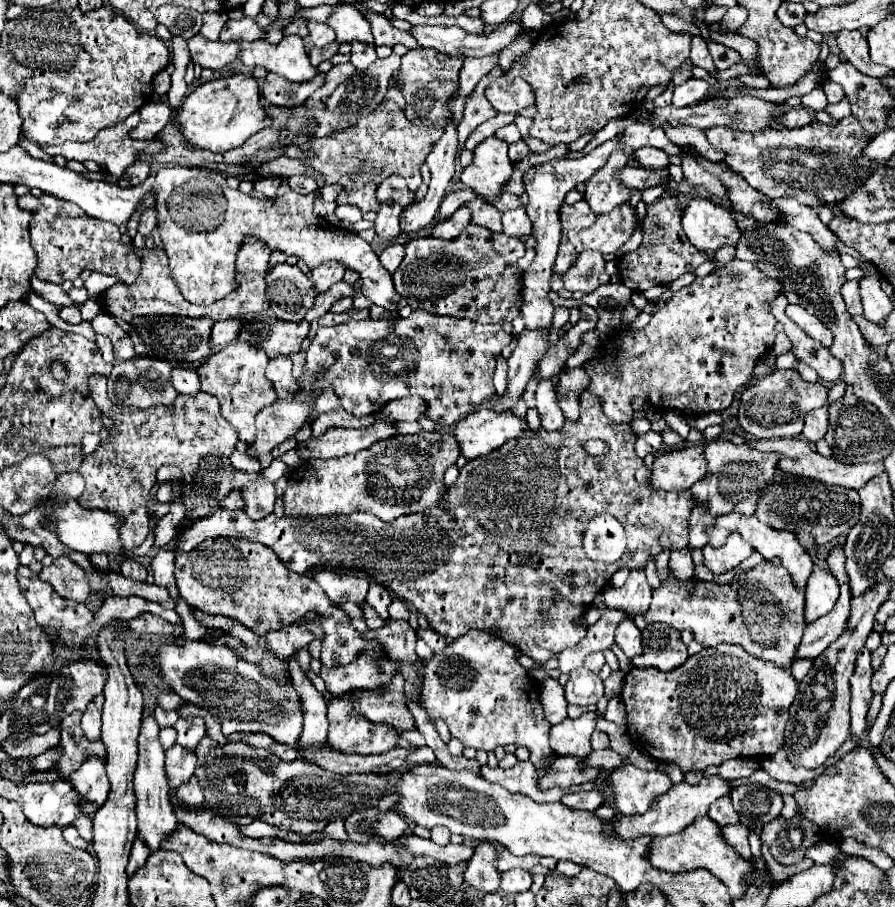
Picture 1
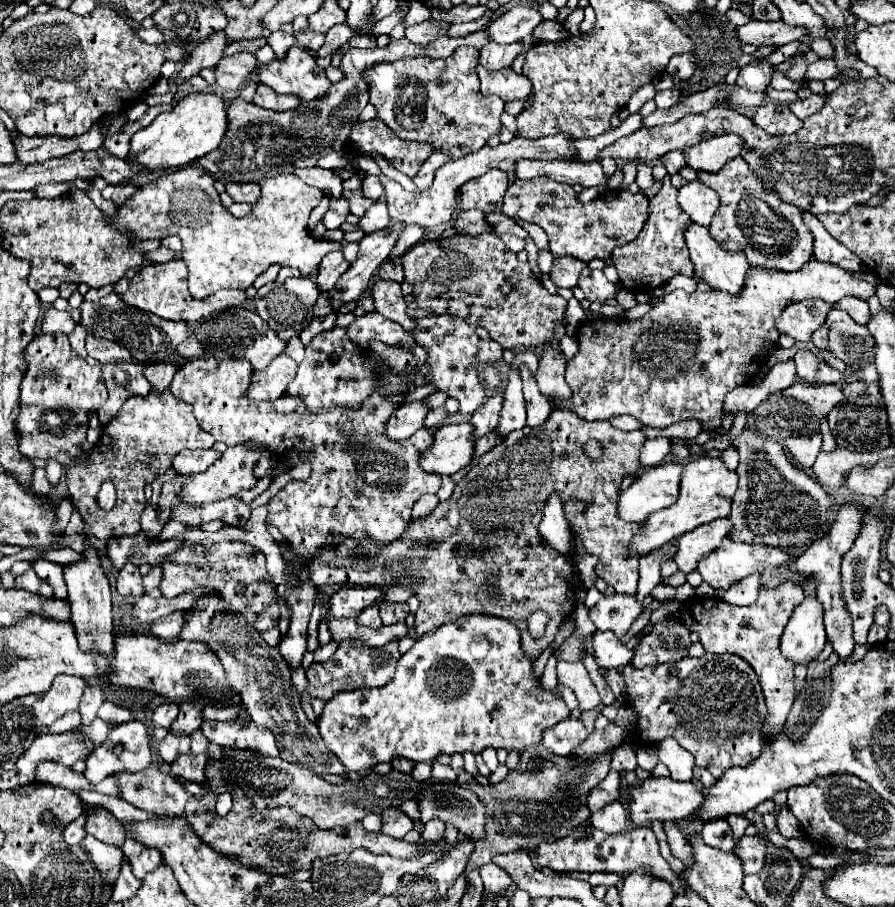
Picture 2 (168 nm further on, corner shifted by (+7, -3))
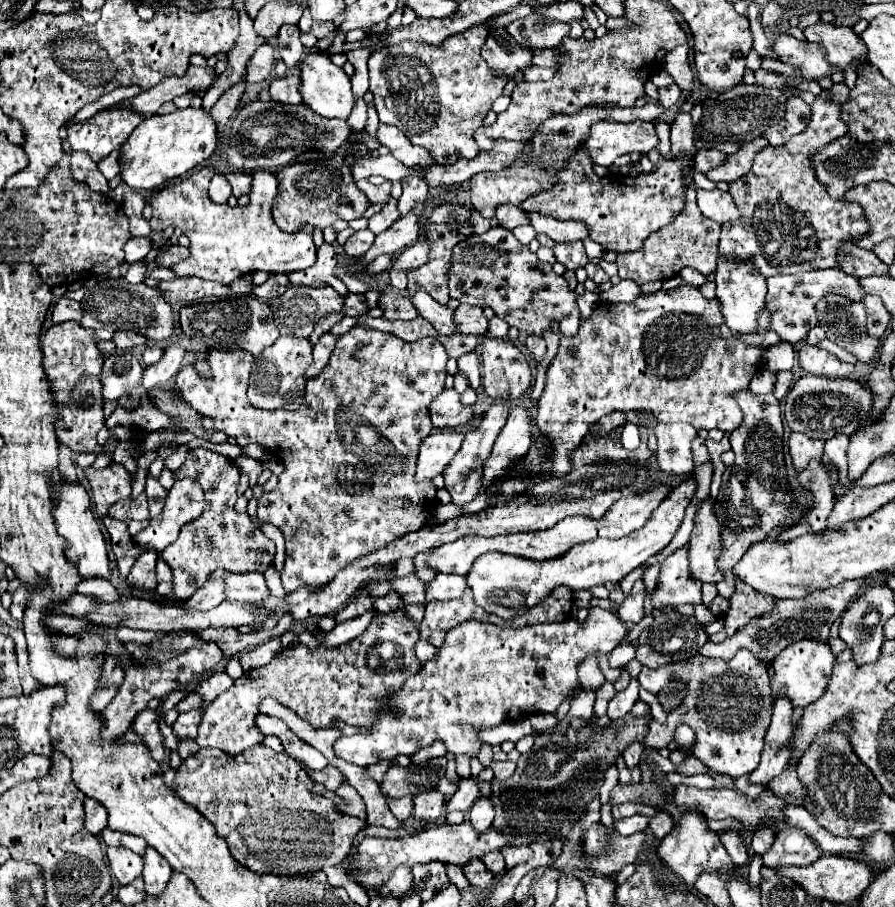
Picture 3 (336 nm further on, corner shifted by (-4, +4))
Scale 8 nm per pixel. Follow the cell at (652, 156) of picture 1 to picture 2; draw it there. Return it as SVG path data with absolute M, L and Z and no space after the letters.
M672 150L672 152L664 154L664 156L660 158L660 162L666 166L666 170L668 170L670 176L676 174L680 168L686 166L686 158L684 158L684 154L682 154L680 150Z

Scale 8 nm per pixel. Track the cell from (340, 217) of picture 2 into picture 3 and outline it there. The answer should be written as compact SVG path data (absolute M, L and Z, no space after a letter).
M335 153L325 155L317 161L297 161L275 173L279 179L279 195L273 203L273 219L279 229L291 233L301 231L305 225L313 229L331 227L337 219L353 221L361 219L363 213L371 207L365 193L361 193L355 185L351 167L355 165L355 157L351 153Z

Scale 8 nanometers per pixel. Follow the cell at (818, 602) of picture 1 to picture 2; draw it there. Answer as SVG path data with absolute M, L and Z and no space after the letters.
M808 594L792 612L788 626L784 628L780 648L786 658L798 664L812 660L824 648L824 642L824 606L814 594Z

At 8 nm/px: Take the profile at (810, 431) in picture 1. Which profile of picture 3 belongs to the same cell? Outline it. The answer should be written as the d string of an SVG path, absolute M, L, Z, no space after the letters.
M801 433L789 435L789 453L793 459L793 467L801 471L801 467L807 467L811 459L823 459L823 443L821 439L811 439Z

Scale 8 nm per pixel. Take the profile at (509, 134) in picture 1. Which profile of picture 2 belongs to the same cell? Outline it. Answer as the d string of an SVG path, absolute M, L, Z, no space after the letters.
M458 46L448 58L402 58L398 62L382 62L364 72L364 80L370 86L370 102L378 108L378 118L396 132L398 138L430 142L434 148L450 154L454 160L462 158L470 152L480 150L488 138L498 136L502 122L500 116L504 112L504 102L496 96L482 96L478 90L476 78L478 66L478 50L472 46Z

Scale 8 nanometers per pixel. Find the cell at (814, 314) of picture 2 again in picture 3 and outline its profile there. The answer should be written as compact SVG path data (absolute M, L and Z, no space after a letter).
M839 267L831 269L817 269L817 271L803 271L795 275L775 275L767 279L767 309L771 311L771 329L787 343L795 345L807 337L809 329L817 325L815 305L821 295L833 291L845 295L851 301L861 301L865 291L859 287L859 281L851 275L845 275Z

